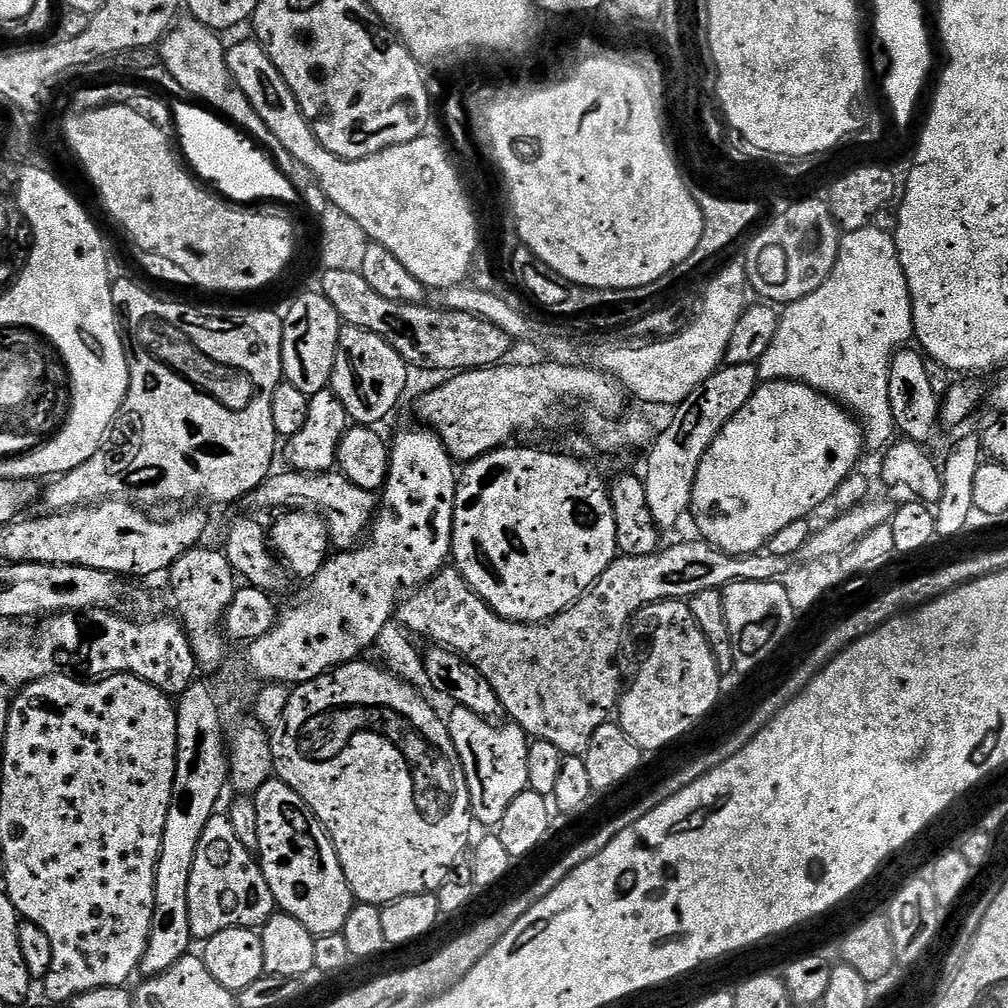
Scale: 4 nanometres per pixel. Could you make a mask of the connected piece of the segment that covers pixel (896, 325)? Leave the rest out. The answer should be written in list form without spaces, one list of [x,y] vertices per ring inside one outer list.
[[[876,227],[859,228],[841,235],[840,253],[830,278],[826,278],[826,282],[822,282],[814,294],[806,294],[806,298],[795,300],[779,313],[780,325],[774,334],[774,342],[770,342],[770,350],[766,350],[758,361],[761,381],[793,380],[832,397],[857,421],[869,424],[869,428],[866,428],[869,441],[880,440],[888,431],[893,431],[888,371],[893,352],[914,336],[912,299],[893,233]]]

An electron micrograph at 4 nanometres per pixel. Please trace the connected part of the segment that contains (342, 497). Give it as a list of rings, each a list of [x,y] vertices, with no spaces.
[[[284,470],[281,476],[269,475],[253,490],[250,503],[256,508],[269,510],[274,506],[291,505],[296,499],[300,506],[315,510],[328,528],[331,547],[336,550],[351,550],[361,543],[362,537],[371,529],[372,521],[378,511],[377,493],[362,490],[347,480],[343,472],[333,470],[319,474],[305,474]]]

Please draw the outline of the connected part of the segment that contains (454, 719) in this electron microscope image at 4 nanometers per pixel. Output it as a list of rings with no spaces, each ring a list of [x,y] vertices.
[[[456,706],[451,710],[453,712],[446,716],[448,731],[454,734],[456,748],[460,751],[461,757],[466,758],[471,767],[472,764],[476,767],[474,784],[478,794],[472,797],[475,823],[499,826],[506,810],[510,810],[510,802],[514,802],[518,794],[529,791],[527,756],[530,737],[515,723],[508,722],[503,726],[497,726],[465,708]]]

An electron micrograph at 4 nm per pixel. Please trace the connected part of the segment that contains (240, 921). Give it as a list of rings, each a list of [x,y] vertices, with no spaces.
[[[217,814],[206,822],[198,850],[194,854],[194,866],[190,870],[190,890],[188,891],[188,909],[190,910],[190,930],[197,941],[209,940],[214,934],[231,928],[259,929],[277,911],[276,899],[260,869],[259,859],[234,834],[234,826],[227,815]]]

